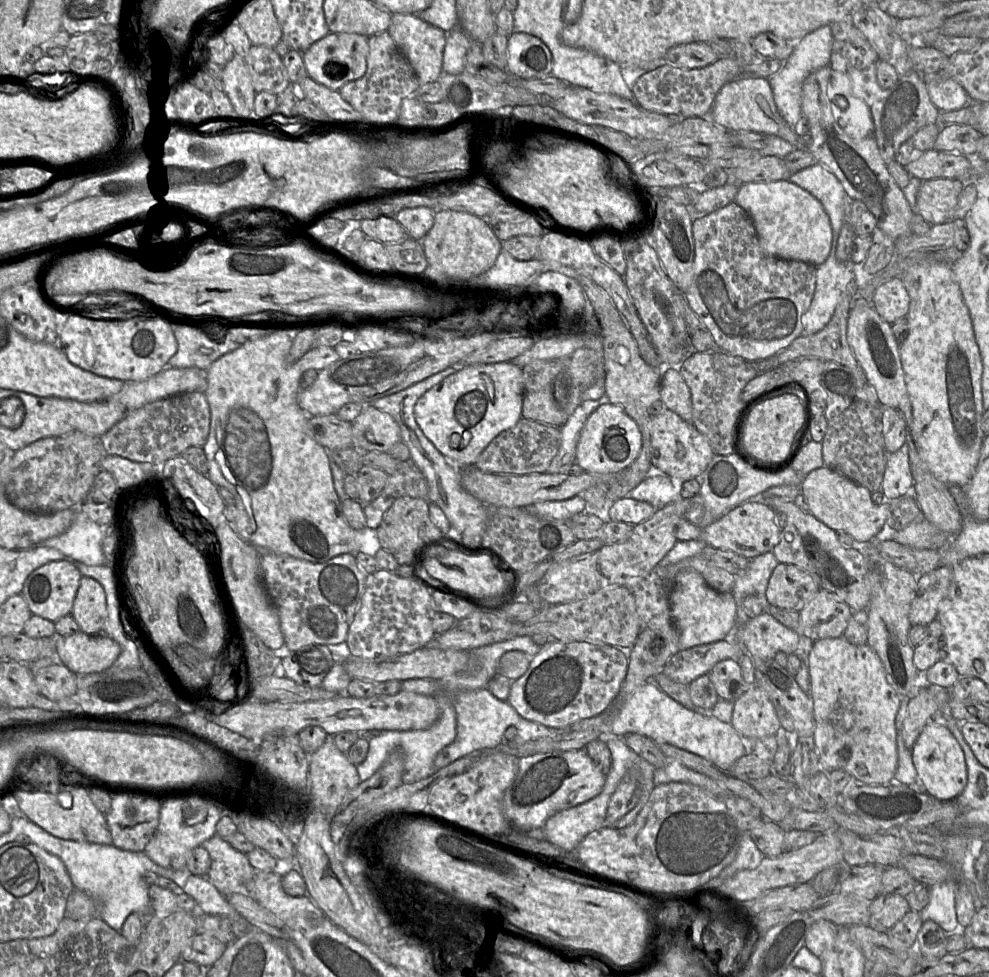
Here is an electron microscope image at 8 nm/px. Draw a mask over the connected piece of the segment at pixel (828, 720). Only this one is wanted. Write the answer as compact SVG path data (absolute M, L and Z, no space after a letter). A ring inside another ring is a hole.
M843 636L817 640L809 654L809 676L820 771L843 769L852 779L866 785L887 785L895 780L895 718L901 698L888 683L874 650L868 644L854 645Z

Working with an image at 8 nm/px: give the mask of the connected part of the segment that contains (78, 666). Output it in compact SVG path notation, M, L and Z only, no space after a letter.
M103 633L56 636L56 660L77 675L109 669L120 653L120 645Z

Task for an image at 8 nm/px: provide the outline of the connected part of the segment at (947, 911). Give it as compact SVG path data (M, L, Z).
M948 880L929 887L929 903L920 912L922 922L934 921L943 929L947 937L964 933L965 930L959 925L955 911L955 895L958 885L957 880Z

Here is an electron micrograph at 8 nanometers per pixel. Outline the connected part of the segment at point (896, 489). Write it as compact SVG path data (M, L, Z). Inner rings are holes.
M907 441L896 452L888 454L882 490L887 500L913 493L914 479L909 461Z

